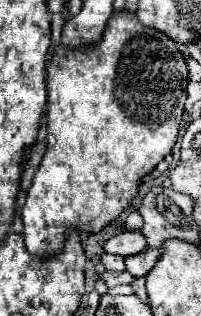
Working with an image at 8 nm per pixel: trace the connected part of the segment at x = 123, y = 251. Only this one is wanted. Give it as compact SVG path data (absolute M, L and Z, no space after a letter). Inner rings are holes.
M122 231L112 235L106 243L104 243L104 251L106 253L116 253L122 257L128 255L136 255L140 251L144 251L148 247L144 235L140 231Z

